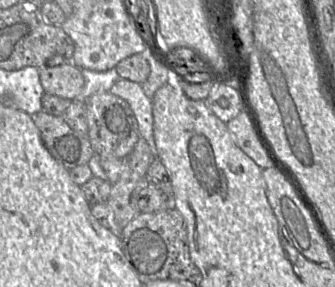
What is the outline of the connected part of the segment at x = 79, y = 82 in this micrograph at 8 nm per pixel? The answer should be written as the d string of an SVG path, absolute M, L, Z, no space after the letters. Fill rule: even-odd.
M72 62L38 67L38 70L44 91L64 99L74 100L85 85L82 70Z

